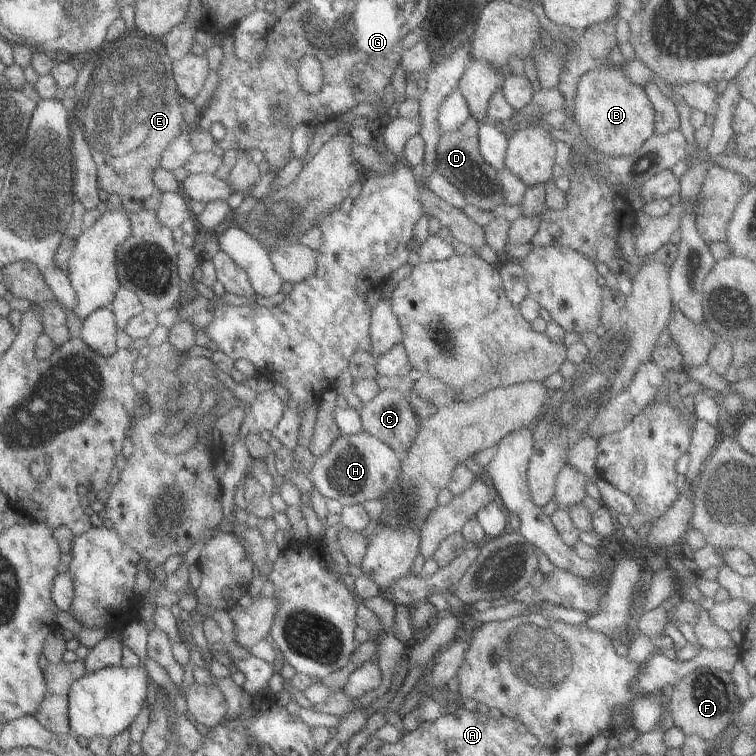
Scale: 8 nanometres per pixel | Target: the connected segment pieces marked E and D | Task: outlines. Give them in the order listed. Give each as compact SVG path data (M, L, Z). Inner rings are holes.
M135 27L129 31L125 30L124 35L110 43L104 42L95 52L91 76L78 97L73 117L75 124L81 126L83 136L96 157L97 188L107 194L117 195L121 207L127 213L155 211L162 192L155 188L151 174L158 167L159 156L167 144L181 134L181 131L191 129L181 117L181 104L178 102L180 94L175 90L174 78L170 71L172 61L167 58L161 39L145 36Z
M468 116L467 120L457 128L441 133L435 147L435 171L463 192L467 205L490 211L495 206L501 205L503 200L501 200L501 188L497 186L496 168L485 164L477 150L478 128L479 123Z

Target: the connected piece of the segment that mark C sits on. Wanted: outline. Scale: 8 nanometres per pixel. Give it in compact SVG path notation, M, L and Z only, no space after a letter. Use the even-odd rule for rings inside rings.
M389 388L379 390L371 400L363 403L358 415L360 416L361 431L382 440L385 446L392 448L400 457L407 452L419 432L419 422L407 402L406 395L397 390L389 390Z

